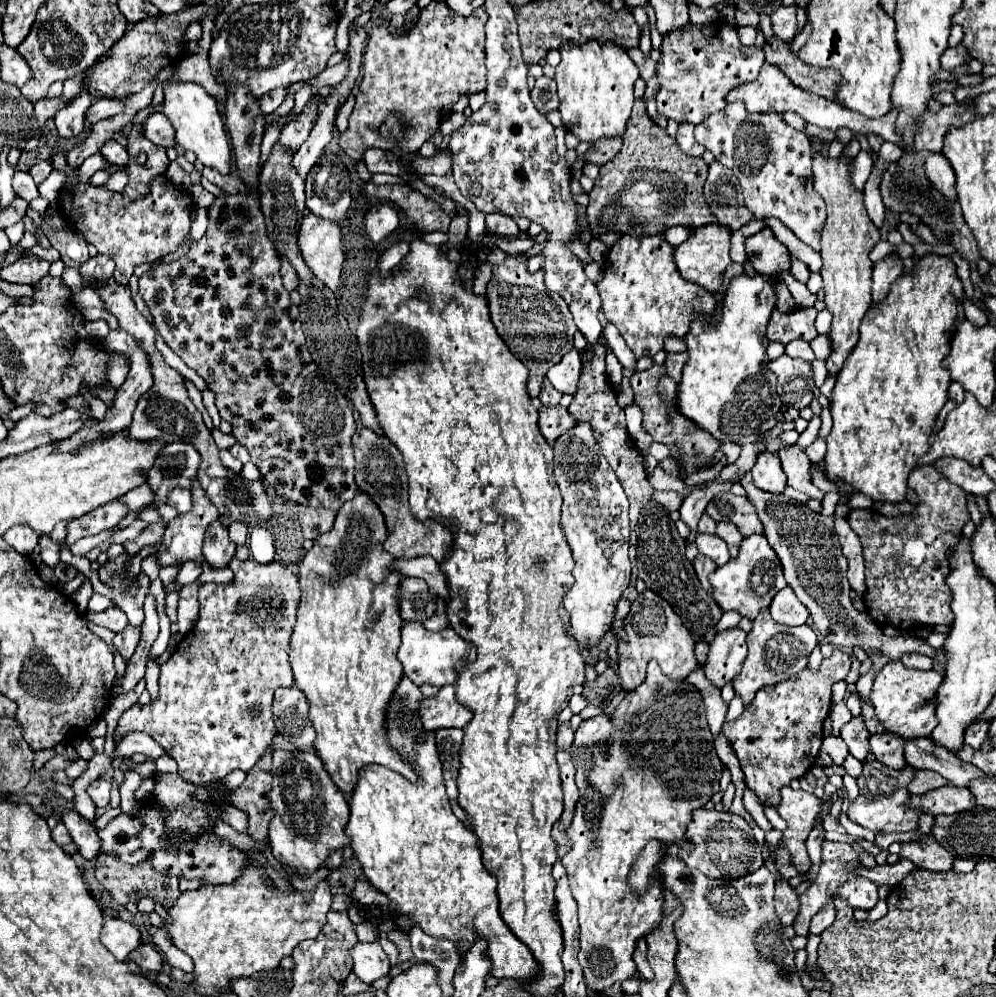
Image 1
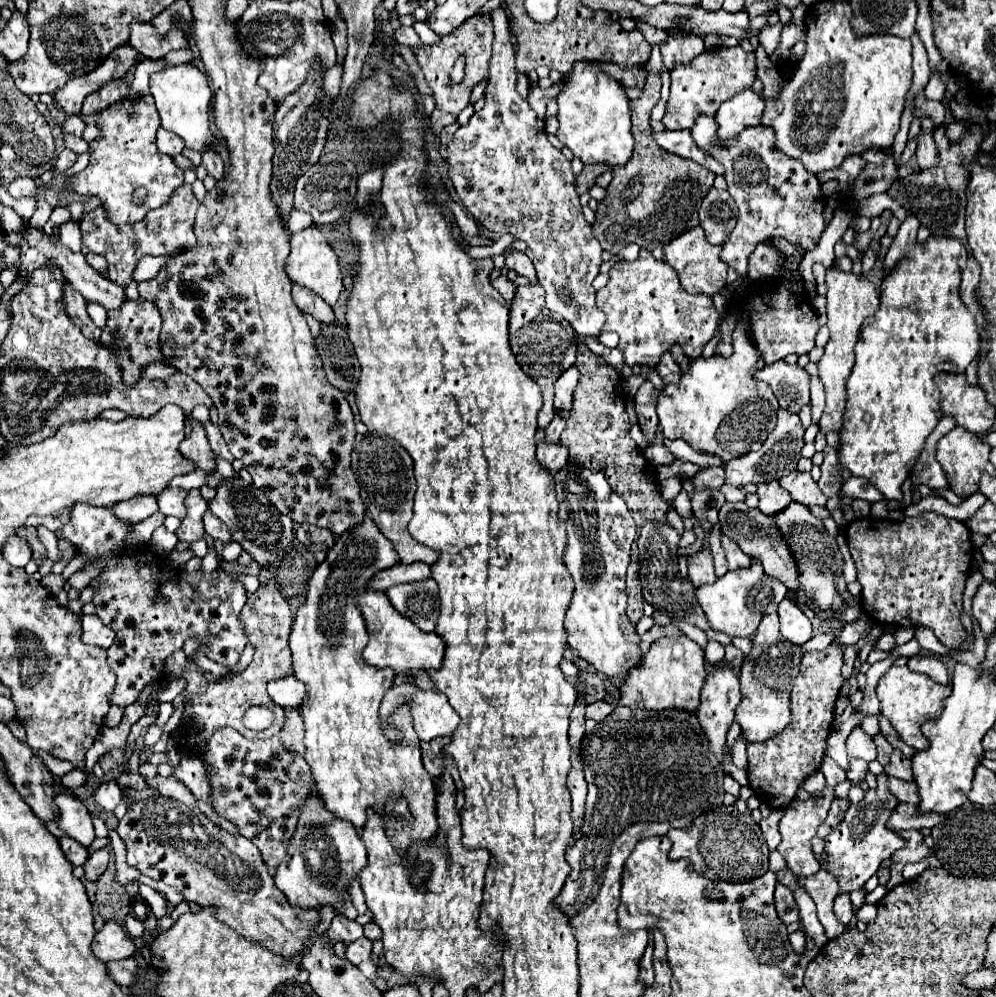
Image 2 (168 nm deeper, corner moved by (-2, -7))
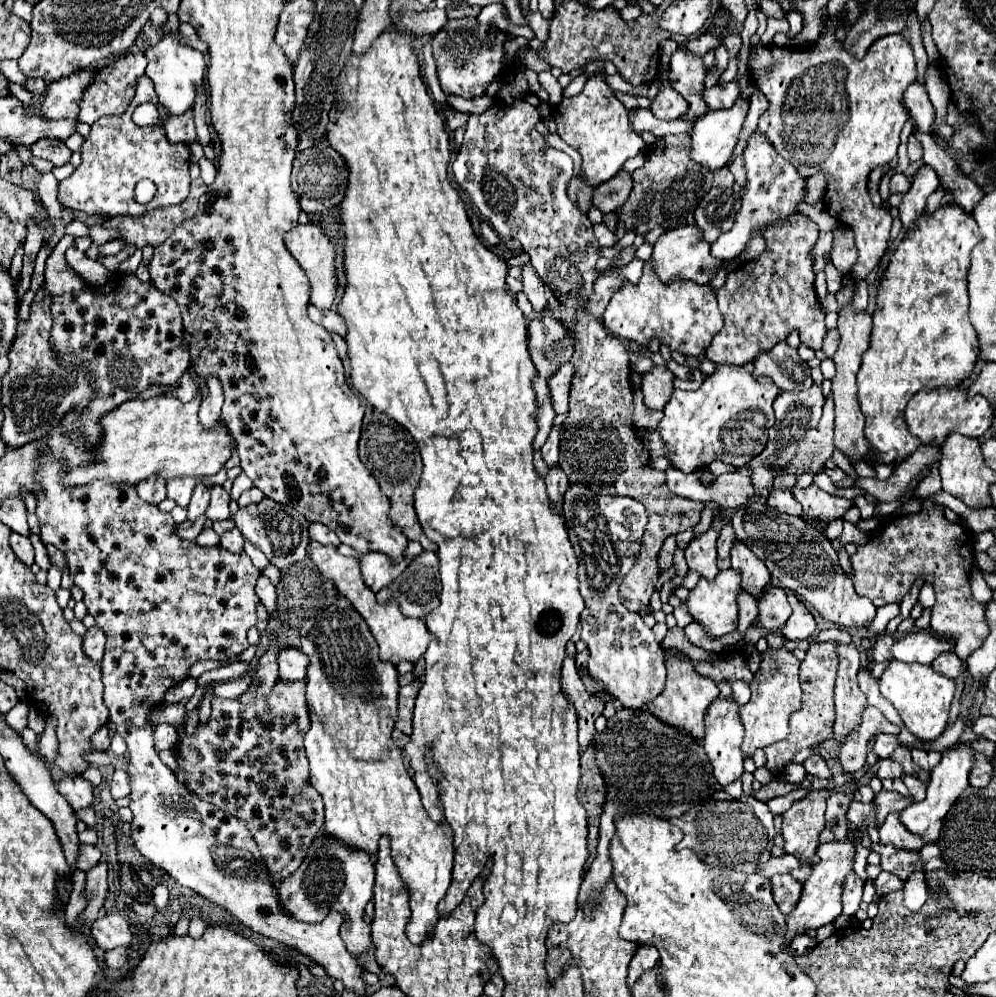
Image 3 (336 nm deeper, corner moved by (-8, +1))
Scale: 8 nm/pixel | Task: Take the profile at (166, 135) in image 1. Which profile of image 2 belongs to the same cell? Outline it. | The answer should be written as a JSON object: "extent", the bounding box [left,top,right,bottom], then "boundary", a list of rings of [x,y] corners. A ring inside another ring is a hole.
{"extent":[156,127,184,157],"boundary":[[[164,127],[158,129],[156,145],[158,145],[158,151],[160,151],[160,153],[170,155],[170,157],[182,153],[182,149],[184,149],[184,141],[180,141],[180,137],[176,137],[174,133],[168,133]]]}

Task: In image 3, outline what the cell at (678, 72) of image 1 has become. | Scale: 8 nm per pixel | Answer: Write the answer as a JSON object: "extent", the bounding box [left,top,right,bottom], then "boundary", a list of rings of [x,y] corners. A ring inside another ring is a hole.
{"extent":[650,87,688,121],"boundary":[[[664,87],[650,105],[650,111],[654,113],[654,117],[664,119],[664,121],[672,121],[672,119],[680,119],[686,111],[688,111],[688,103],[684,101],[684,97],[680,97],[672,87]]]}

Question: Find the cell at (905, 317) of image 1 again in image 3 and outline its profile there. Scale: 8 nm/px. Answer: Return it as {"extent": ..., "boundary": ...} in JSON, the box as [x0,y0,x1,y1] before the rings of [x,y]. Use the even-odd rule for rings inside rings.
{"extent":[858,205,980,463],"boundary":[[[942,205],[932,215],[922,213],[916,225],[910,227],[890,257],[872,313],[874,327],[870,335],[870,349],[862,357],[858,373],[858,403],[866,417],[866,439],[876,449],[878,463],[894,463],[912,455],[920,441],[904,423],[906,403],[914,393],[937,387],[952,388],[966,381],[978,359],[978,335],[968,317],[968,289],[966,275],[970,267],[970,251],[980,241],[978,223],[960,205]]]}

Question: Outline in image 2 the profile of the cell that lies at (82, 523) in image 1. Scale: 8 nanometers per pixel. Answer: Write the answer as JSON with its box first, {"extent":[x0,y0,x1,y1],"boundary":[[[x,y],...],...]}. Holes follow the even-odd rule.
{"extent":[112,495,158,525],"boundary":[[[152,495],[132,497],[128,501],[120,501],[120,505],[112,507],[112,513],[116,513],[116,517],[120,517],[120,521],[124,521],[126,525],[140,523],[156,511],[158,511],[158,505],[156,505],[156,497],[152,497]]]}

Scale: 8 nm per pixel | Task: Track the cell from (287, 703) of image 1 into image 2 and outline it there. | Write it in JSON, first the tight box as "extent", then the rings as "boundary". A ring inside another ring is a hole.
{"extent":[268,675,306,709],"boundary":[[[288,675],[284,679],[270,681],[268,693],[276,705],[282,705],[284,709],[300,709],[306,691],[304,685],[294,675]]]}

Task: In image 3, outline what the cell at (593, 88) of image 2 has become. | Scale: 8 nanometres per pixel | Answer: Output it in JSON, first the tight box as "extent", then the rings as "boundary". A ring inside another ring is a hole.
{"extent":[552,75,644,187],"boundary":[[[602,75],[590,77],[584,91],[576,97],[562,99],[554,107],[552,117],[556,121],[556,133],[582,155],[580,175],[590,187],[598,187],[610,181],[624,167],[626,159],[636,157],[644,147],[642,137],[632,131],[628,109],[614,97]]]}

